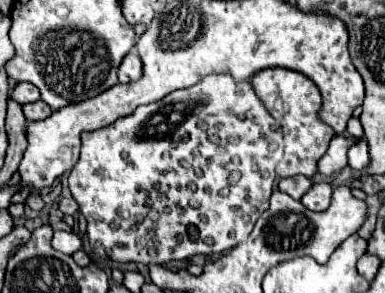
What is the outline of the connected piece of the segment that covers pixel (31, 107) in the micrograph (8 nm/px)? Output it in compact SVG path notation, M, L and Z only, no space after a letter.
M37 100L33 104L23 104L23 114L29 122L35 122L35 120L43 120L43 118L51 116L51 108L45 106L45 102Z

